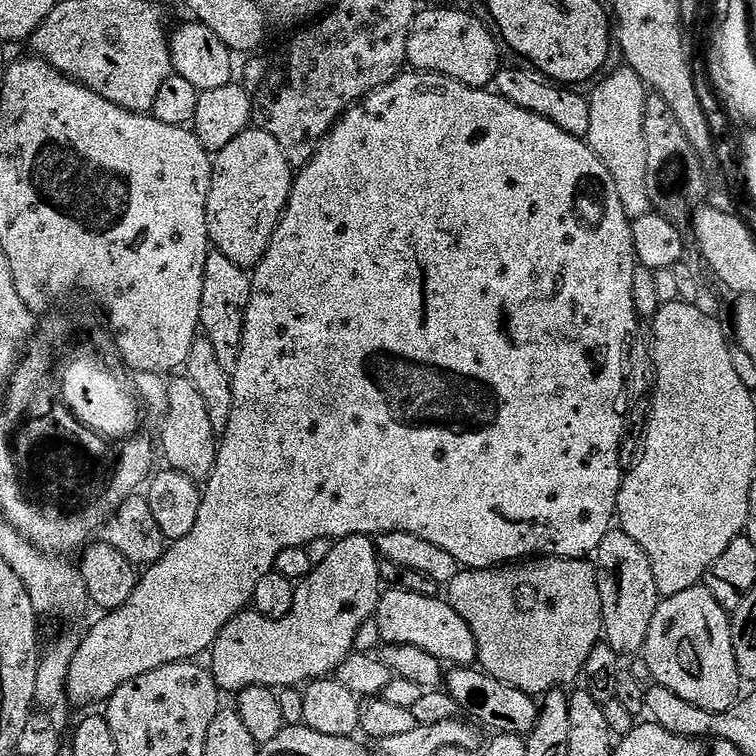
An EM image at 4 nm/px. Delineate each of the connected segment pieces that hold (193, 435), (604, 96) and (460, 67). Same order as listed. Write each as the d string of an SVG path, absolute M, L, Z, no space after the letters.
M187 378L172 380L168 386L168 411L163 413L164 429L158 435L162 456L168 459L167 467L174 472L182 472L197 482L207 481L216 465L218 434L210 426L210 410L198 392L198 386Z
M623 66L608 75L612 76L605 75L599 81L601 84L590 92L590 130L586 142L607 166L613 191L618 194L628 218L633 220L653 211L646 177L648 140L645 137L645 114L649 93L644 81L632 68Z
M456 8L421 11L412 24L412 33L408 39L408 64L418 72L436 72L439 76L449 76L451 80L461 80L471 88L487 89L495 81L502 61L501 45L493 29L485 24L478 17L459 12Z

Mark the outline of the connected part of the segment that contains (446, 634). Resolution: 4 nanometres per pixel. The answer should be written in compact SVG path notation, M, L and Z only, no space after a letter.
M392 588L388 592L387 589L381 595L374 619L385 645L418 646L418 650L426 650L426 654L448 666L472 666L477 663L474 634L448 605L447 599L424 596L418 590L407 592L404 588Z

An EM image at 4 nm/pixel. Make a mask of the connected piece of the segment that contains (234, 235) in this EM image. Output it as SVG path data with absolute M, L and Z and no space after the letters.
M248 127L230 146L215 153L208 195L208 234L215 251L245 270L255 269L288 207L294 169L282 146L270 134Z

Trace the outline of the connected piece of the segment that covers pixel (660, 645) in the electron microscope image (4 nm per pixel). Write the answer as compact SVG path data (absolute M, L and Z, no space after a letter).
M707 586L687 588L661 599L650 622L642 659L648 663L648 672L655 683L674 690L678 698L686 698L686 702L702 710L726 712L741 695L742 681L732 645L732 622Z

